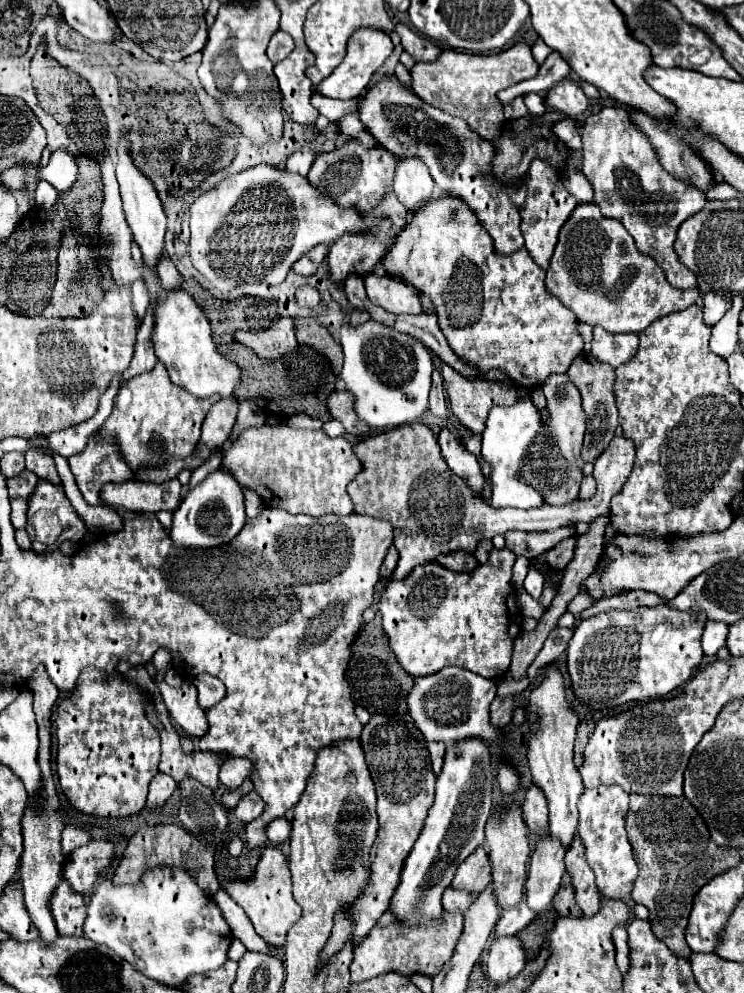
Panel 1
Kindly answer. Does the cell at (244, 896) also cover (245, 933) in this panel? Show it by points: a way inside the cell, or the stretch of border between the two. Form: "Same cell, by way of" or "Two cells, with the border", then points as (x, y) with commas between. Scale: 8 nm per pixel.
Two cells, with the border (221, 888), (244, 909), (256, 933), (269, 944)

